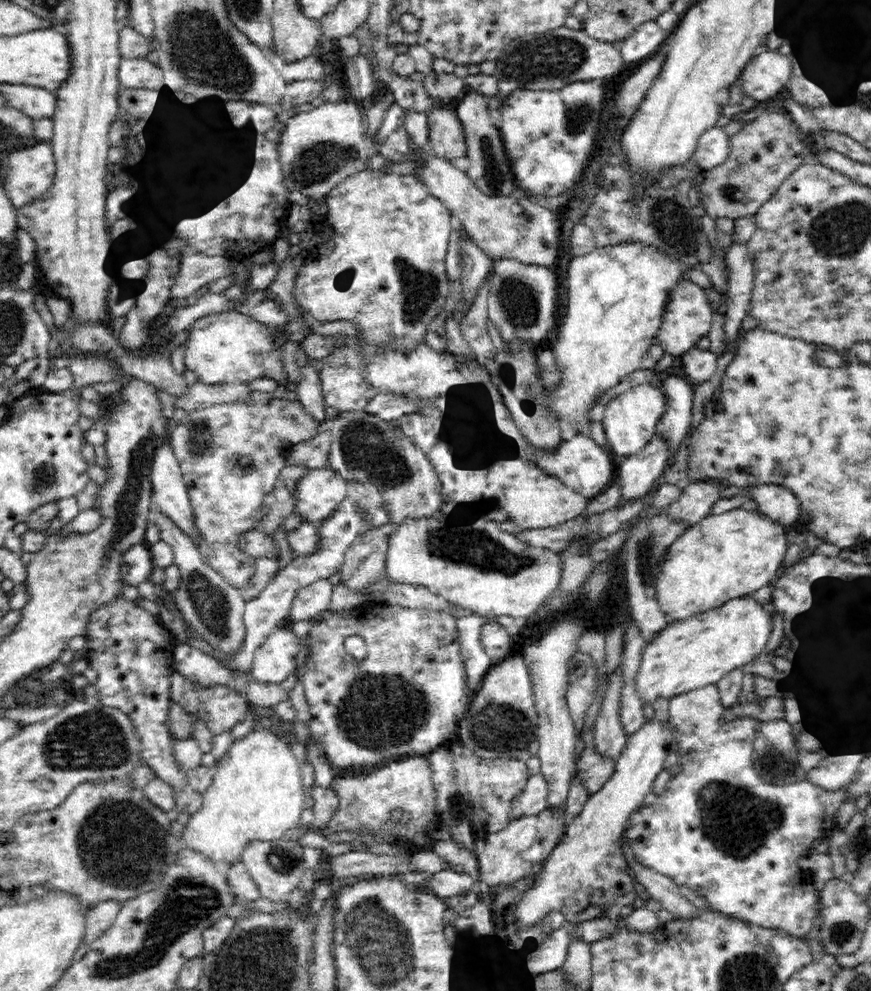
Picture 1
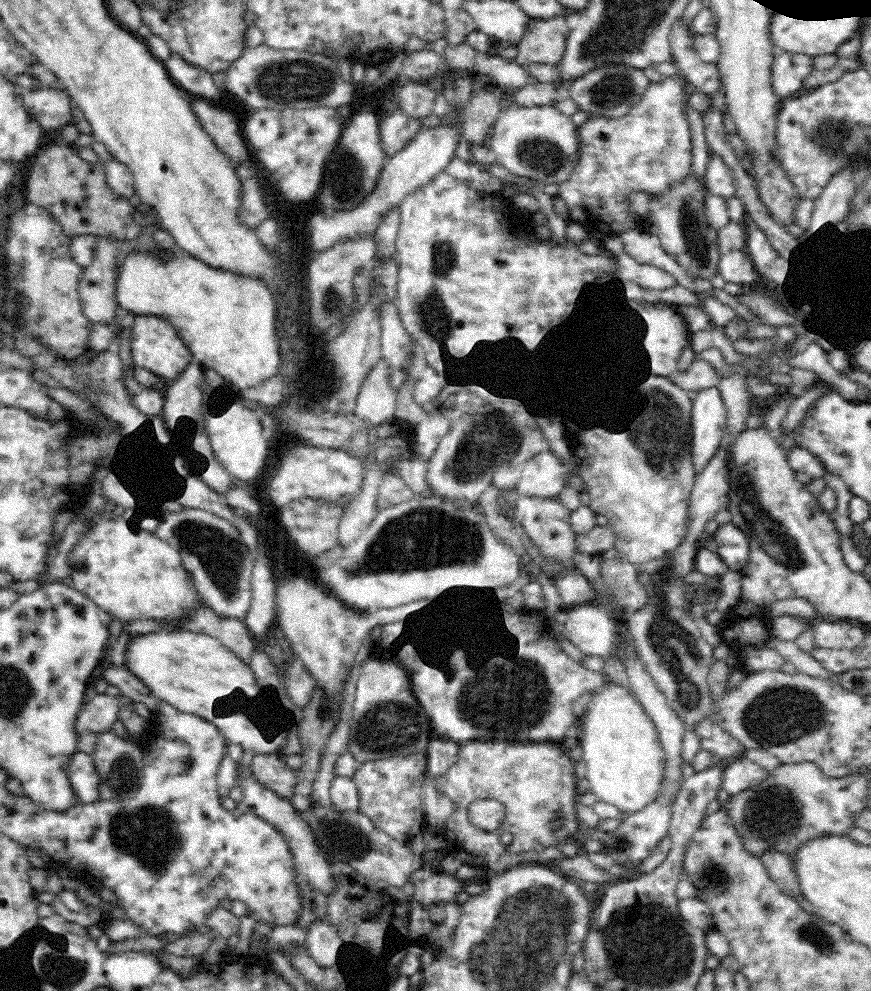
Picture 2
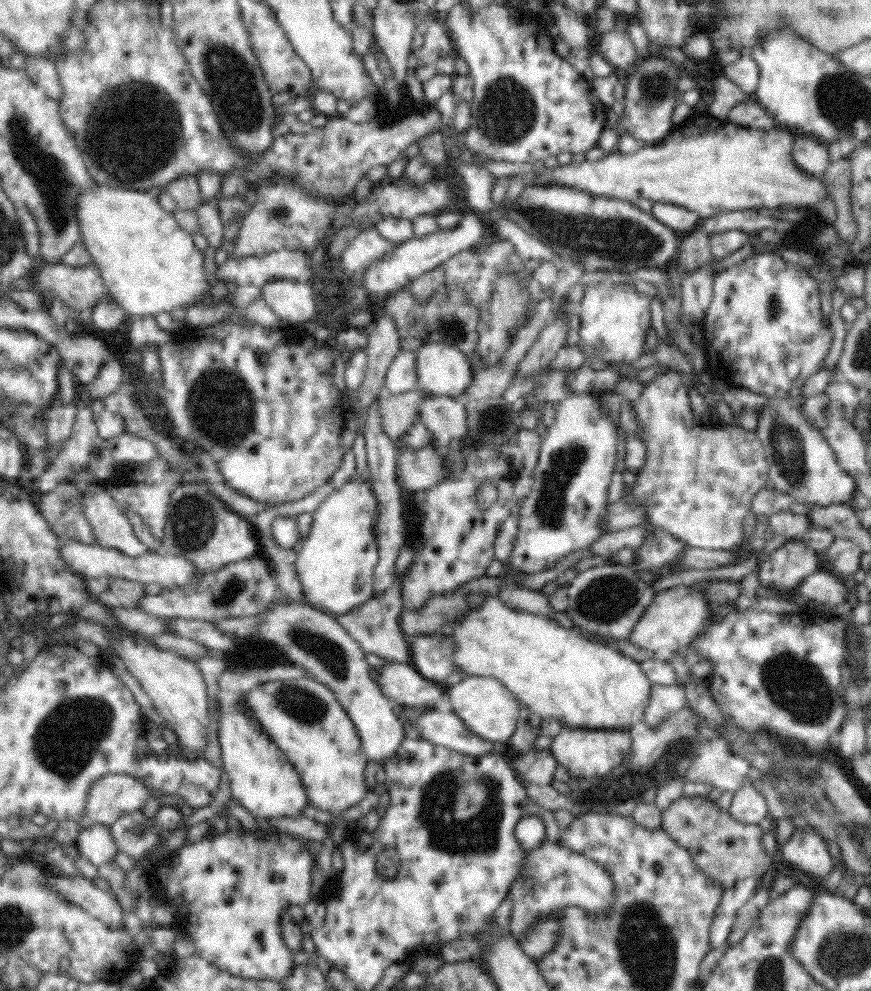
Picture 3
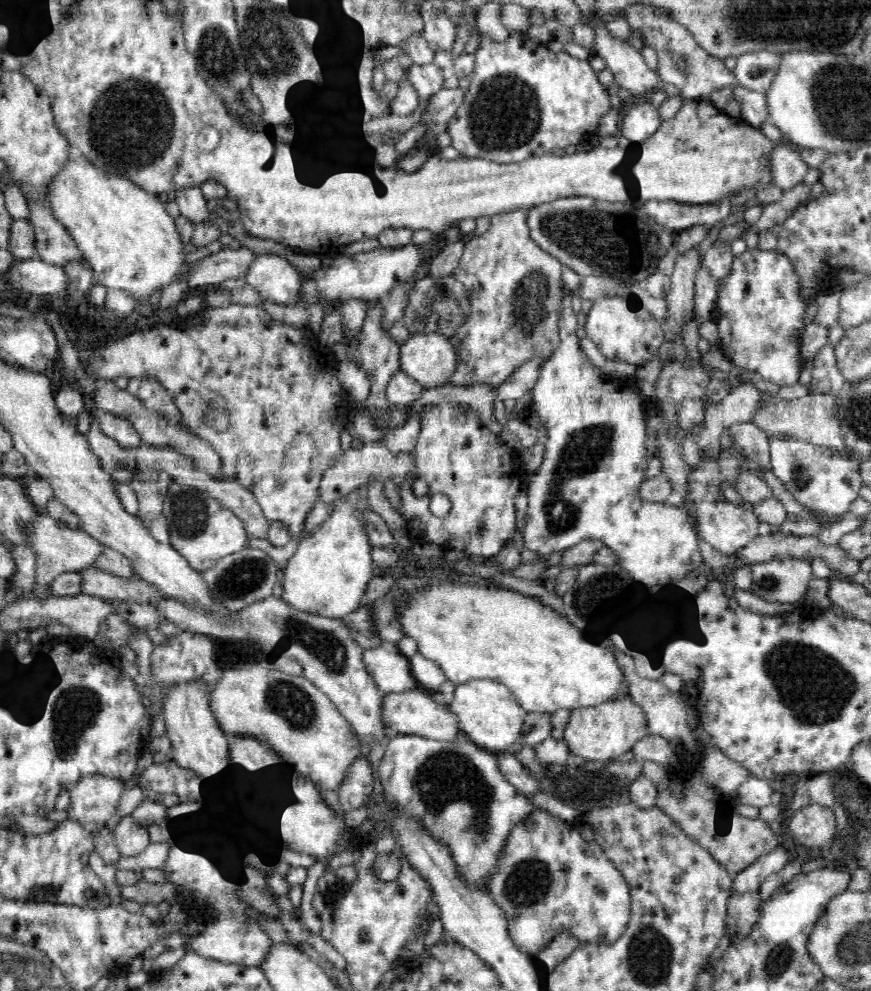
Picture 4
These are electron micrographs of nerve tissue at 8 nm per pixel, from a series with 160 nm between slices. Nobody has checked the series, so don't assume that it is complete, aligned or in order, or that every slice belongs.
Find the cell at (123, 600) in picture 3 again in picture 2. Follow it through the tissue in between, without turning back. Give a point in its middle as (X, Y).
(269, 769)

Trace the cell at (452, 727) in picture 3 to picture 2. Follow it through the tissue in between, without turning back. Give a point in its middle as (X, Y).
(182, 409)

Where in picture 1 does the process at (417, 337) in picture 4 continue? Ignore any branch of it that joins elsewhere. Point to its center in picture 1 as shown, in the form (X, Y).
(320, 491)

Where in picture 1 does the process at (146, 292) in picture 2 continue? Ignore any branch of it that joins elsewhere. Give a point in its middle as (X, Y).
(617, 293)

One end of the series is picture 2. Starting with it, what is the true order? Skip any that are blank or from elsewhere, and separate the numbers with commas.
2, 1, 3, 4

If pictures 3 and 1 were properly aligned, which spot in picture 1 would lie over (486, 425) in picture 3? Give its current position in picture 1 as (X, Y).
(359, 455)

